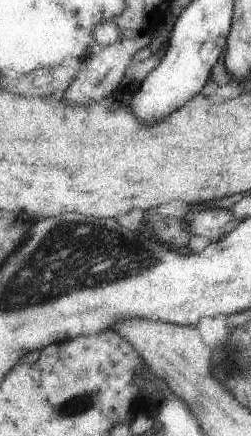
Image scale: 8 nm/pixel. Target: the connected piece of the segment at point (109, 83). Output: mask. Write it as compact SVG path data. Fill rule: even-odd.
M152 33L146 35L137 35L131 40L122 40L121 43L115 43L107 48L101 48L101 52L97 54L97 50L89 56L87 64L76 76L75 80L70 84L65 92L65 100L74 105L91 105L112 96L122 86L124 78L129 74L133 66L133 56L141 50L141 48L151 44Z

